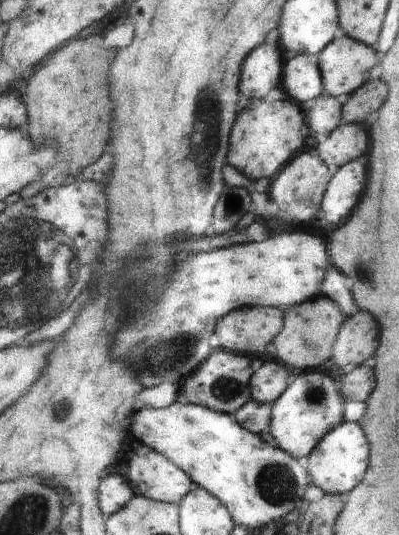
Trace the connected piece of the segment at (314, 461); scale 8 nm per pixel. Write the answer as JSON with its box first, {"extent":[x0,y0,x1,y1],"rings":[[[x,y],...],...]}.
{"extent":[309,423,371,493],"rings":[[[343,423],[343,427],[337,427],[331,435],[327,435],[327,439],[323,439],[319,451],[315,450],[314,453],[315,455],[311,455],[309,471],[313,481],[327,493],[353,491],[367,477],[371,443],[367,439],[365,429],[359,423]]]}

